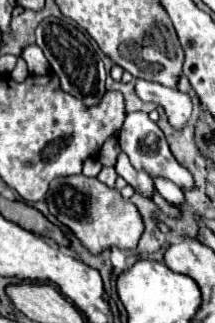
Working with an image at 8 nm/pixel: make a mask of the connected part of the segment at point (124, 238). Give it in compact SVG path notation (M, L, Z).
M79 174L67 180L53 180L45 200L49 204L49 212L61 224L65 224L95 256L113 246L119 250L135 250L145 230L143 216L137 206L131 200L125 200L119 190L105 186L97 178L87 178Z

